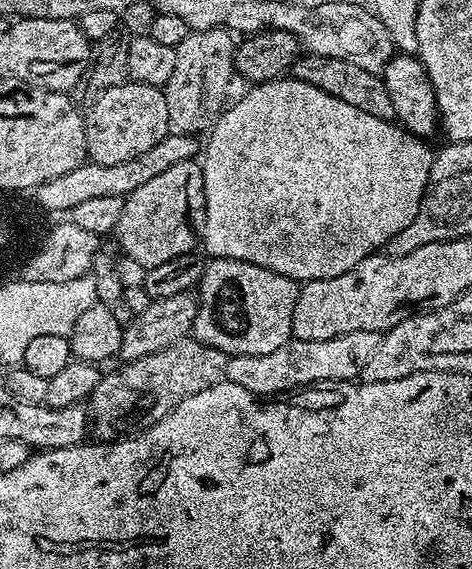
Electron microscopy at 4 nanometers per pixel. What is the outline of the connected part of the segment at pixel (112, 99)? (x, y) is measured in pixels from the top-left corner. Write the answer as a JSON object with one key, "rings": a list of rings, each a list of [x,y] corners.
{"rings":[[[131,81],[114,85],[114,89],[106,89],[106,93],[96,98],[84,115],[87,158],[102,165],[130,161],[130,157],[138,157],[138,153],[154,149],[158,141],[170,134],[169,121],[170,113],[161,88]]]}

